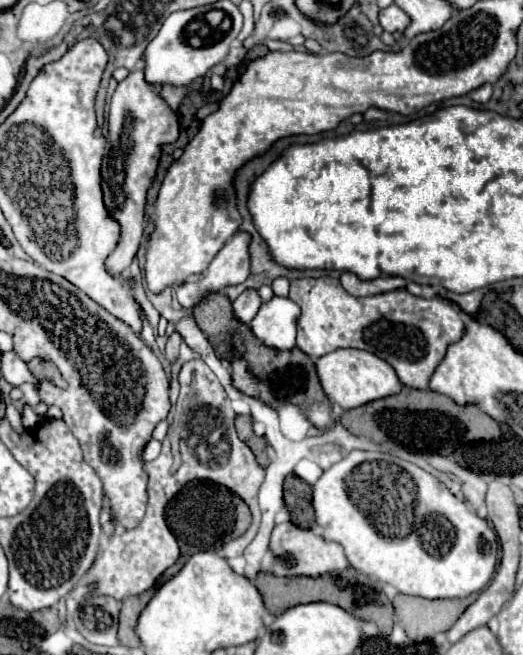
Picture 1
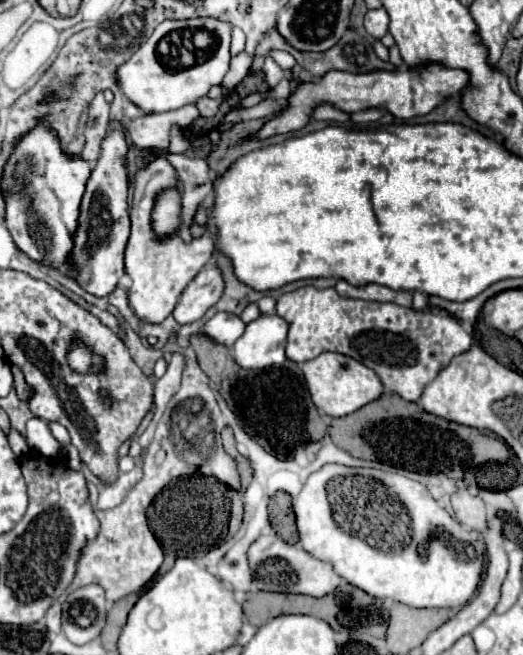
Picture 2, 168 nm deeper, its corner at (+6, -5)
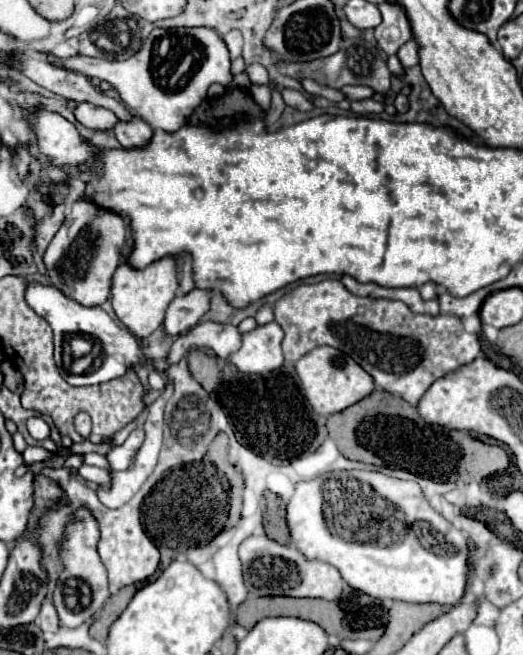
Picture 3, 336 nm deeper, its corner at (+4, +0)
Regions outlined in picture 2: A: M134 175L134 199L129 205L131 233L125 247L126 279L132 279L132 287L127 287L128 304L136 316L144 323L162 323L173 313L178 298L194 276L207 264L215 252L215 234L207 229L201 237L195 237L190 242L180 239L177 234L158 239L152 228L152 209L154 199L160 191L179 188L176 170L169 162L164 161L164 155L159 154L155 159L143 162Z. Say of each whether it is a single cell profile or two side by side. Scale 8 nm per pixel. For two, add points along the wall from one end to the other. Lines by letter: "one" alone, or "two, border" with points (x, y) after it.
A: one

